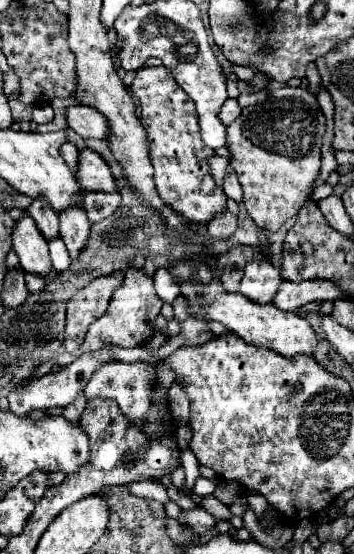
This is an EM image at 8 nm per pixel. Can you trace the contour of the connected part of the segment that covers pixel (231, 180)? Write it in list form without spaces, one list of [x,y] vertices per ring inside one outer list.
[[[230,165],[226,169],[226,175],[224,175],[224,193],[234,199],[234,201],[242,201],[242,187],[238,183],[238,177],[234,175],[234,171],[230,171]]]

